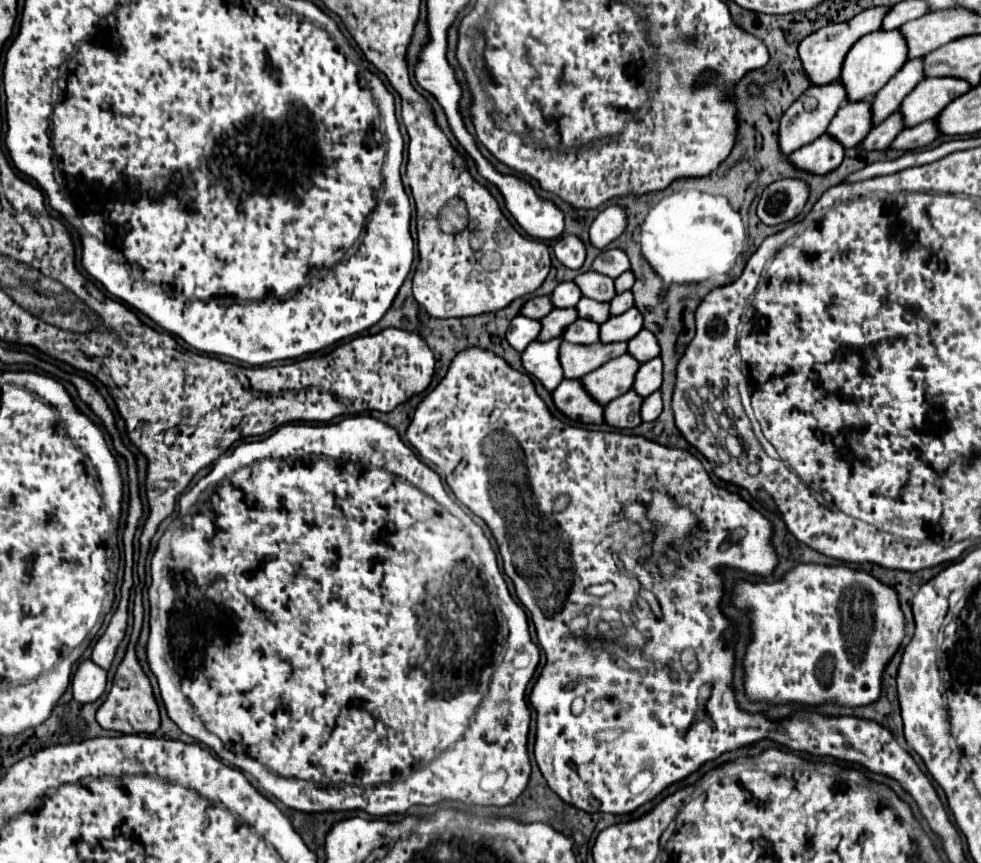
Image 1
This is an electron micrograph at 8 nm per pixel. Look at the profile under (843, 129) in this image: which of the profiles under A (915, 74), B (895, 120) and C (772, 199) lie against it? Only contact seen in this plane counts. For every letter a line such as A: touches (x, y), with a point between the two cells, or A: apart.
A: touches (870, 114)
B: touches (865, 136)
C: apart

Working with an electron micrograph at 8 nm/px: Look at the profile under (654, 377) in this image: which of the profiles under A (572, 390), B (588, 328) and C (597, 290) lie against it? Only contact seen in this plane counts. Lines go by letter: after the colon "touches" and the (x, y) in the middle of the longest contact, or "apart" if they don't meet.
A: apart
B: apart
C: apart

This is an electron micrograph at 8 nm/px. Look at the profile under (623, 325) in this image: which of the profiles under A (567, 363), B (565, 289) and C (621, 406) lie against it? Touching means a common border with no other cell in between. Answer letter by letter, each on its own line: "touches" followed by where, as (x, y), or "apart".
A: touches (612, 342)
B: apart
C: apart

